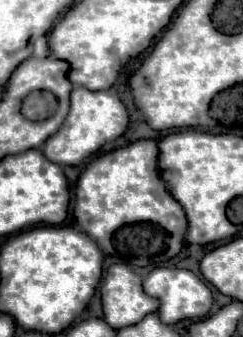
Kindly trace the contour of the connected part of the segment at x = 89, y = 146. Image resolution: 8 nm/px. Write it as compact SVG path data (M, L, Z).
M77 85L71 91L71 111L69 111L63 127L45 141L43 153L45 153L45 157L49 157L49 161L53 161L57 165L79 165L89 155L97 153L107 141L119 139L127 127L129 127L129 113L115 91L111 91L111 89L89 91L89 89Z

